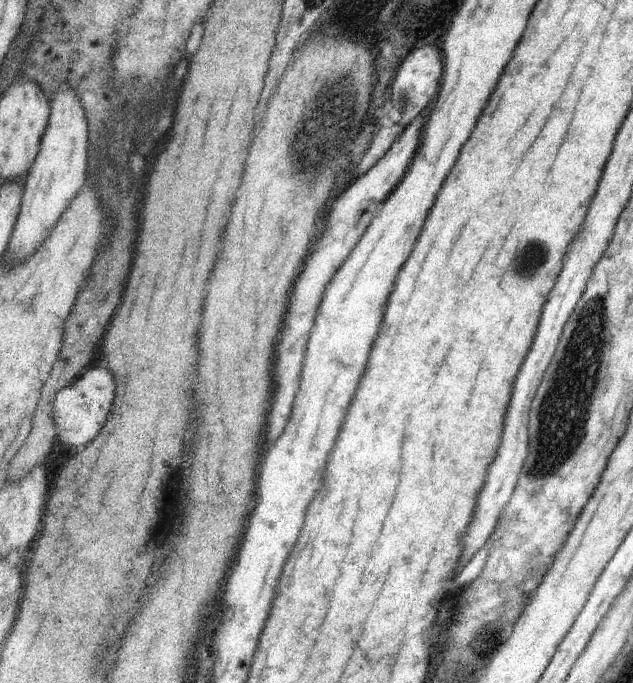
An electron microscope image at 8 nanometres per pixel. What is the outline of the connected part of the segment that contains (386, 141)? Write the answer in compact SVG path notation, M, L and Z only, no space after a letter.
M402 124L379 127L377 130L373 130L373 139L357 165L355 175L367 174L393 148L393 144L397 142L403 130L405 130L405 126Z

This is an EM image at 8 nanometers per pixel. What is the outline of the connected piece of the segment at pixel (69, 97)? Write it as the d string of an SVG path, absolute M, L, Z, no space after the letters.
M61 88L50 104L49 126L43 136L39 156L31 166L21 212L15 225L15 236L9 244L11 256L17 258L31 256L39 248L39 244L51 234L61 214L67 212L71 202L86 188L89 180L91 129L77 92L73 88Z

